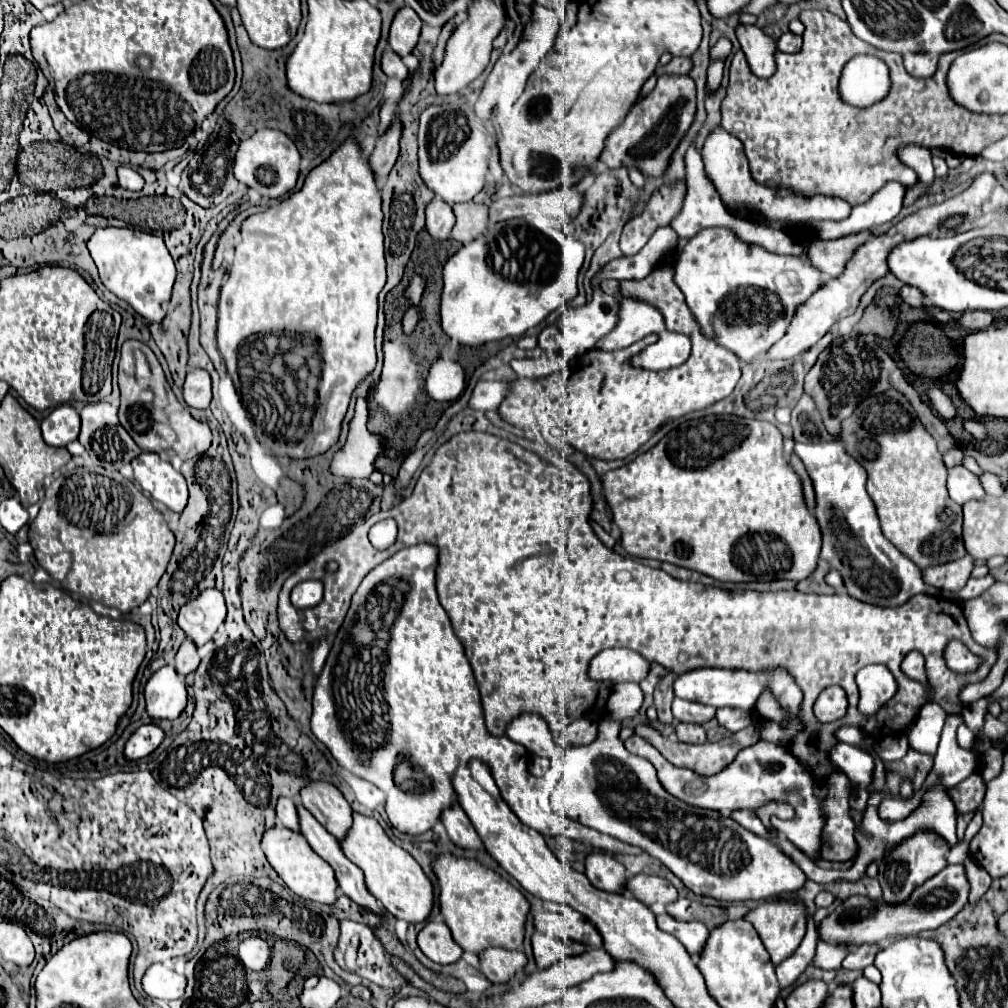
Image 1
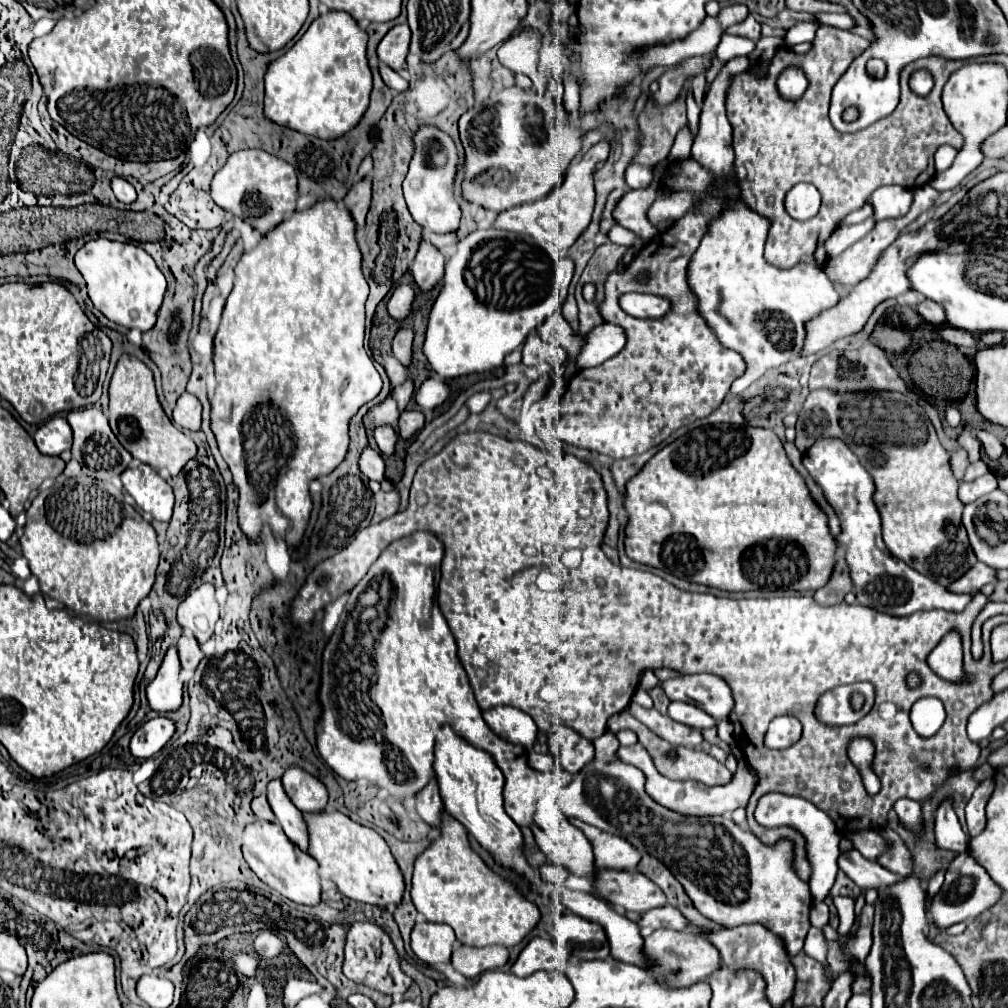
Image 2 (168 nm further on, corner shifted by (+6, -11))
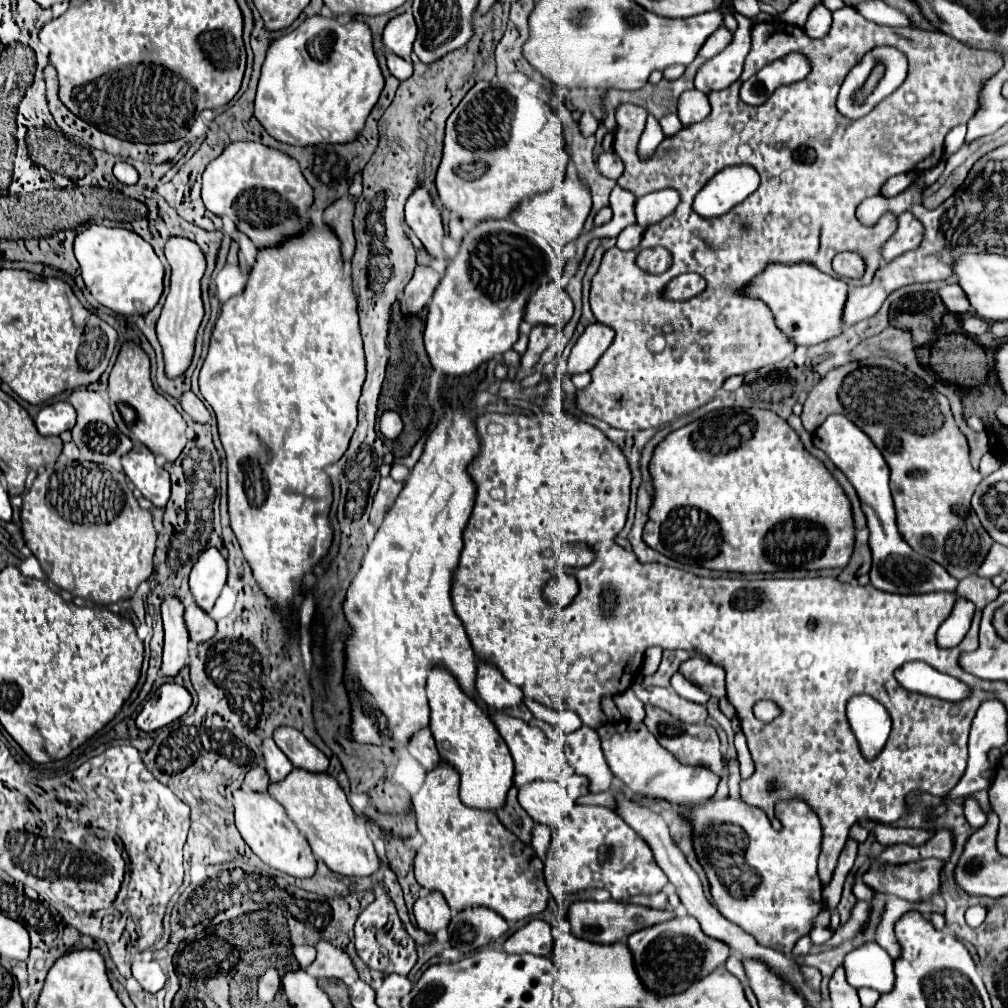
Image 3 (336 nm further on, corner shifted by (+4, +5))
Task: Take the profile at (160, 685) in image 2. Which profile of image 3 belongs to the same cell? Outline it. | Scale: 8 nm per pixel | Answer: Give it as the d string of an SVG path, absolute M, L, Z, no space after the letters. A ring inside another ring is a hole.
M168 596L162 606L164 620L164 658L160 672L176 676L188 660L188 628L184 624L184 604L178 596Z

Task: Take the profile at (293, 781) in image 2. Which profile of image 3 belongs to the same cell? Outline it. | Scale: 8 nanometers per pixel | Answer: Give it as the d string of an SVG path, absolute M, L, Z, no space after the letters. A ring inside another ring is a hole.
M278 728L272 738L296 768L304 768L308 772L326 772L328 758L312 742L308 742L300 730Z

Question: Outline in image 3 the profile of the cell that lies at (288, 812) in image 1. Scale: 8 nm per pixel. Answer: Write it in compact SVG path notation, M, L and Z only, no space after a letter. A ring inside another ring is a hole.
M256 766L252 770L246 772L246 778L244 778L244 786L254 790L254 792L266 792L268 790L268 772L264 770L264 766Z

